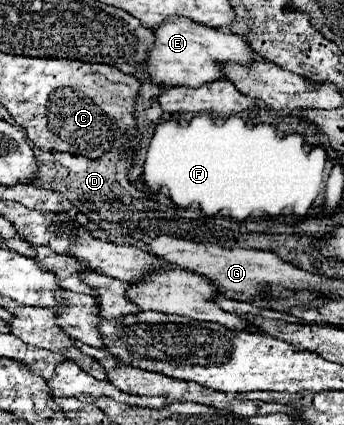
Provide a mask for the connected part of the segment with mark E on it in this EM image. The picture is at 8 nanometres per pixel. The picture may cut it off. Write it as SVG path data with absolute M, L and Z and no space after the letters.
M171 18L163 26L155 30L155 48L149 52L147 64L155 66L155 72L151 74L151 82L163 84L163 86L203 86L205 82L223 78L223 66L227 62L237 62L241 66L251 66L261 56L249 46L249 42L243 36L237 34L225 34L217 28L201 26L197 22L191 22L189 18Z

